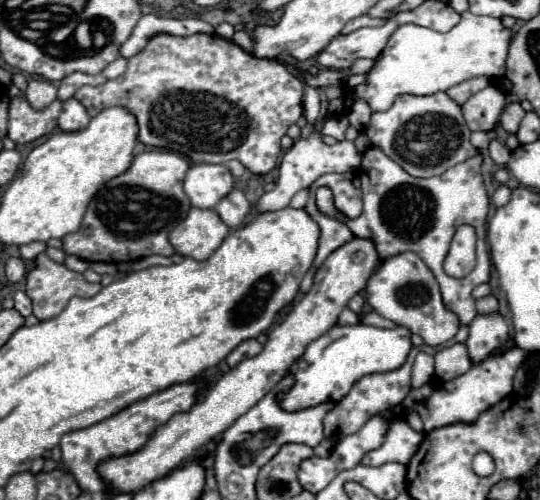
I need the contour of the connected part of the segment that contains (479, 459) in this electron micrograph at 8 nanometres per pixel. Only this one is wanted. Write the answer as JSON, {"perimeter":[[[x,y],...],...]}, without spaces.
{"perimeter":[[[480,452],[474,456],[474,472],[478,476],[490,476],[494,472],[494,462],[492,462],[492,456],[487,452]]]}

